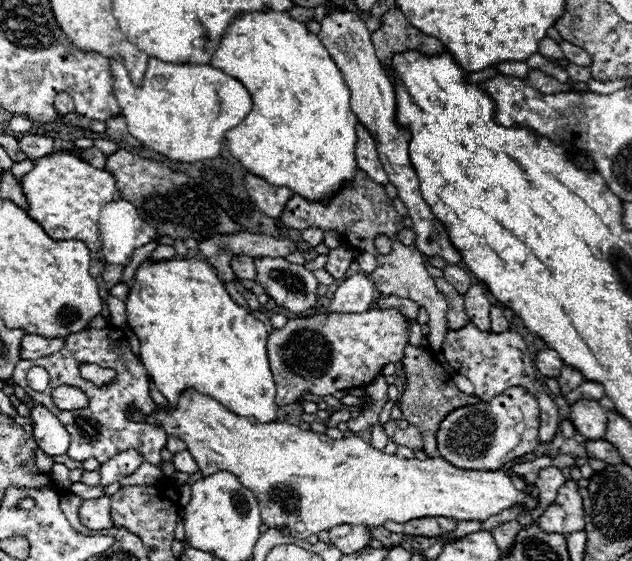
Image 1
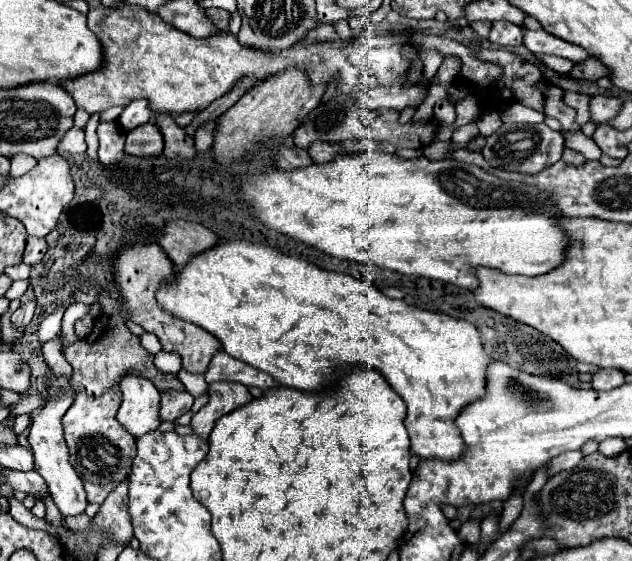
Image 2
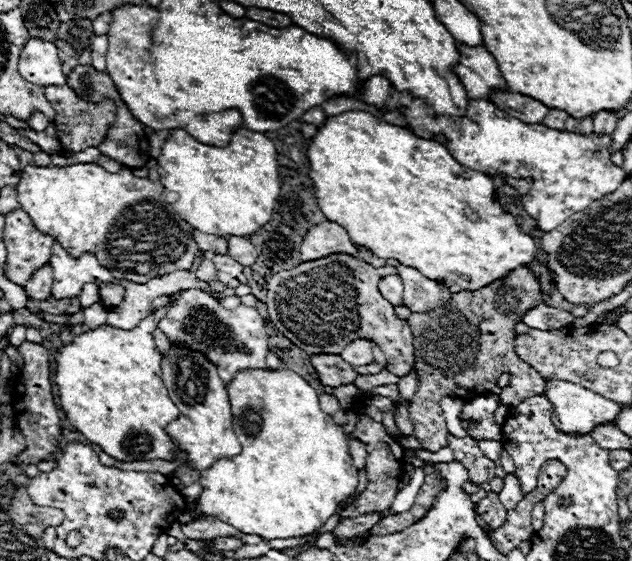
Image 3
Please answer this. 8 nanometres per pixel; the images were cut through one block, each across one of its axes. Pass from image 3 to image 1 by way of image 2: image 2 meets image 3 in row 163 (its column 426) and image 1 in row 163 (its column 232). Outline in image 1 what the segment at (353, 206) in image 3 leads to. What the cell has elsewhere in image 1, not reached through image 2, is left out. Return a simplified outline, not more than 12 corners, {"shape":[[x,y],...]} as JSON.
{"shape":[[286,12],[228,26],[212,66],[252,112],[230,154],[328,204],[358,118],[320,40]]}

